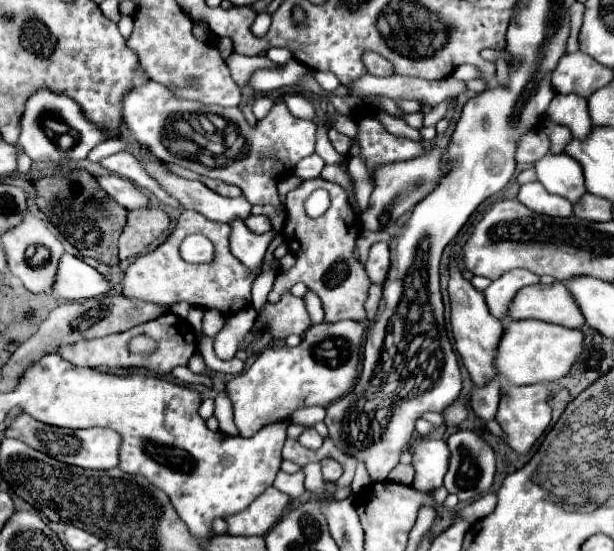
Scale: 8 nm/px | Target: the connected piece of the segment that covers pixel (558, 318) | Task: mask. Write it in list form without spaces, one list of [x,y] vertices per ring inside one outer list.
[[[563,282],[533,284],[519,290],[511,304],[511,320],[543,320],[565,328],[585,326],[585,318]]]

